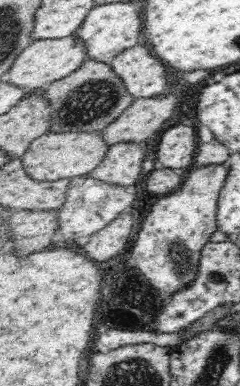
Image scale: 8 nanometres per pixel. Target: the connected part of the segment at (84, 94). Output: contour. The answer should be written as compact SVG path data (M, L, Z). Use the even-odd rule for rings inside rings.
M88 58L72 74L46 86L46 94L54 104L53 125L50 130L100 130L112 124L131 104L135 96L130 93L122 75L114 71L111 63Z

